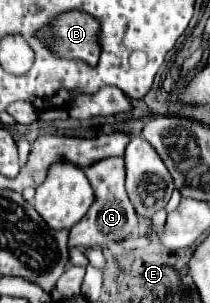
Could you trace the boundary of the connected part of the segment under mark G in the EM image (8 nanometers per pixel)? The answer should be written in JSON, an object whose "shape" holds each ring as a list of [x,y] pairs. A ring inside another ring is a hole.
{"shape":[[[123,157],[103,159],[85,169],[85,175],[95,191],[95,201],[89,207],[87,215],[69,231],[69,245],[75,247],[103,247],[111,241],[127,237],[137,227],[137,213],[131,207],[125,191],[125,163]]]}

